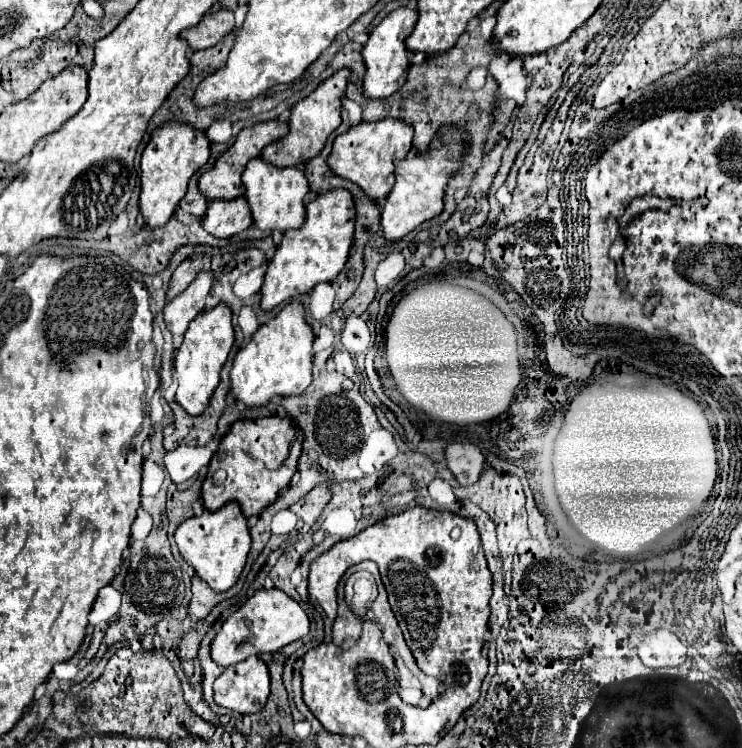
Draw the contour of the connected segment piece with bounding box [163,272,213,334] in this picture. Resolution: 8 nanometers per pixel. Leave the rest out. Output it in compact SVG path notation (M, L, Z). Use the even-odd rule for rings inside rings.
M211 272L199 274L185 292L181 292L175 300L165 304L163 320L171 334L185 334L189 322L203 310L211 284L213 284Z

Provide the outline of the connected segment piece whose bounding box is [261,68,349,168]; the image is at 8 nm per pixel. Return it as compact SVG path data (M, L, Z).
M347 68L343 72L335 72L331 78L321 82L309 96L299 100L291 108L287 136L275 144L269 144L261 152L263 160L277 166L277 168L287 168L287 166L301 168L307 160L311 160L311 156L317 156L323 150L329 134L341 124L341 100L343 100L343 92L347 86L347 78L349 78Z

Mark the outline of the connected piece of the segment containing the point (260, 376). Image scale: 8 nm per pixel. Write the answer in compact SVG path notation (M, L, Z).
M293 300L289 302L273 320L259 326L249 344L241 348L233 360L231 368L231 388L229 392L237 402L243 402L247 408L267 406L273 396L293 396L301 394L313 380L311 376L311 346L313 330L305 322L303 304Z

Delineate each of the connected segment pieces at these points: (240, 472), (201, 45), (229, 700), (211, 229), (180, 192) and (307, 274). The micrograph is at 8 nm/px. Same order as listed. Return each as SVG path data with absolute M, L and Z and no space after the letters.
M287 416L237 420L235 424L231 424L229 432L223 436L215 452L217 468L223 468L227 472L227 480L221 486L213 486L211 478L207 476L201 488L203 508L215 512L227 502L237 502L245 518L259 516L259 512L263 512L263 508L267 508L279 496L279 492L291 482L291 476L295 474L301 452L293 452L291 444L297 438L297 428Z
M217 10L211 16L205 16L199 24L181 32L181 38L189 42L191 50L207 50L215 46L225 34L229 34L235 26L235 18L231 10Z
M251 656L243 664L225 668L213 684L213 700L233 712L261 712L269 696L269 670L263 660Z
M243 196L239 200L215 200L209 204L207 214L203 218L203 228L217 238L231 238L251 226L251 212L247 212L247 200Z
M163 124L157 128L143 150L141 158L141 192L139 192L139 212L143 214L145 228L161 228L173 216L177 204L187 192L189 178L209 160L209 140L205 132L195 132L195 128L179 128L179 124Z
M337 188L335 192L325 192L323 196L317 196L315 200L311 200L307 204L307 218L305 218L303 228L287 230L283 234L283 240L277 246L277 252L267 266L263 286L259 292L261 294L261 310L273 310L281 302L293 300L295 296L301 296L301 294L307 294L309 290L313 290L313 286L317 286L321 282L331 282L333 278L337 278L337 274L343 270L343 264L347 262L347 256L349 256L351 228L355 228L355 208L353 208L353 198L347 190Z

